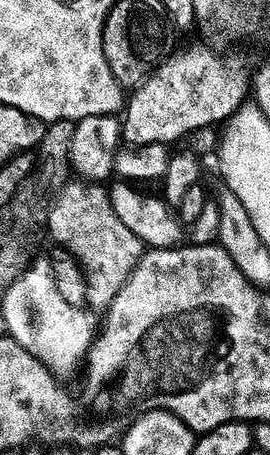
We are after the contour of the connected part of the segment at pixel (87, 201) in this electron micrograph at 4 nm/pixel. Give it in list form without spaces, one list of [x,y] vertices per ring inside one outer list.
[[[72,180],[54,194],[55,202],[45,213],[45,229],[51,232],[56,246],[67,249],[79,262],[87,280],[87,305],[92,310],[105,311],[129,279],[129,275],[143,258],[145,246],[141,239],[129,231],[117,216],[105,216],[97,195],[103,191],[99,185],[82,185]]]

